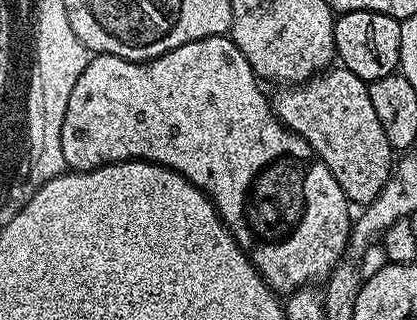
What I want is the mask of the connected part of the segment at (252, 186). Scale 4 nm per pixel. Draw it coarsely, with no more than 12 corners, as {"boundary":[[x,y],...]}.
{"boundary":[[230,35],[95,54],[71,171],[178,171],[275,293],[329,279],[352,204]]}

